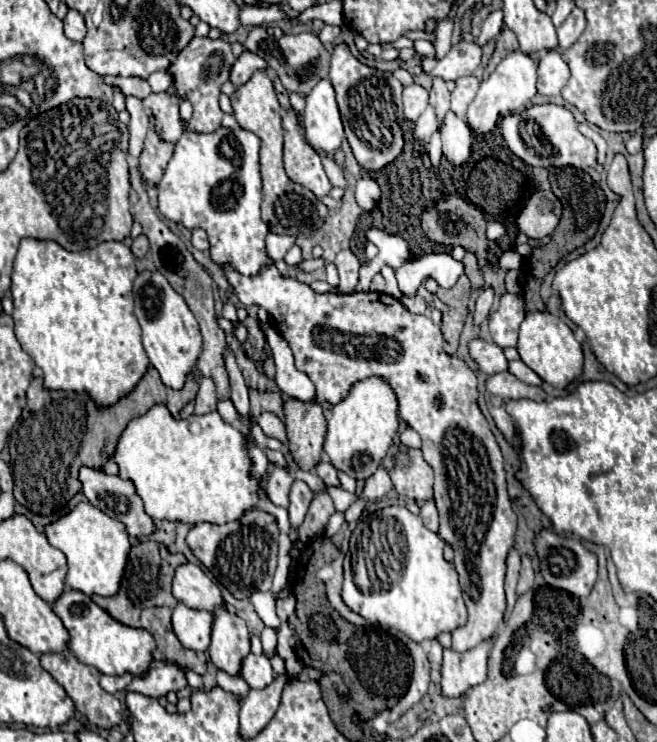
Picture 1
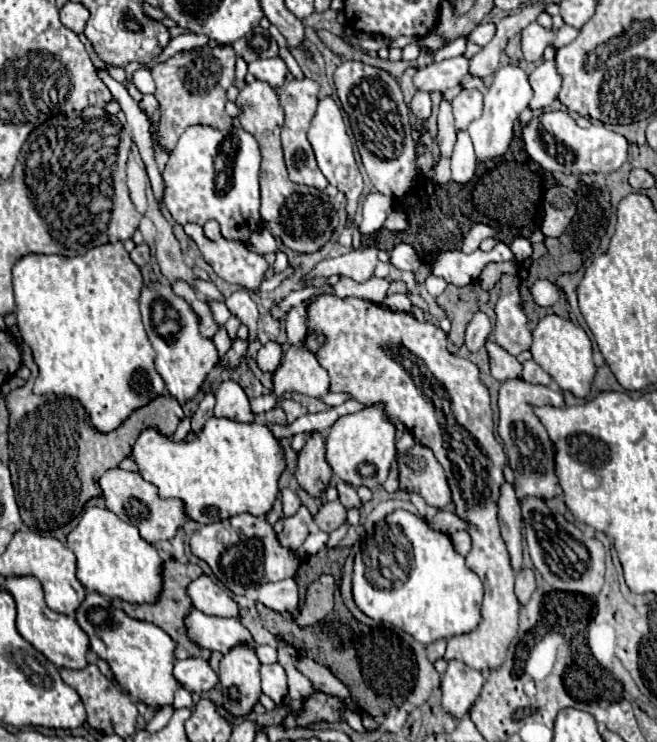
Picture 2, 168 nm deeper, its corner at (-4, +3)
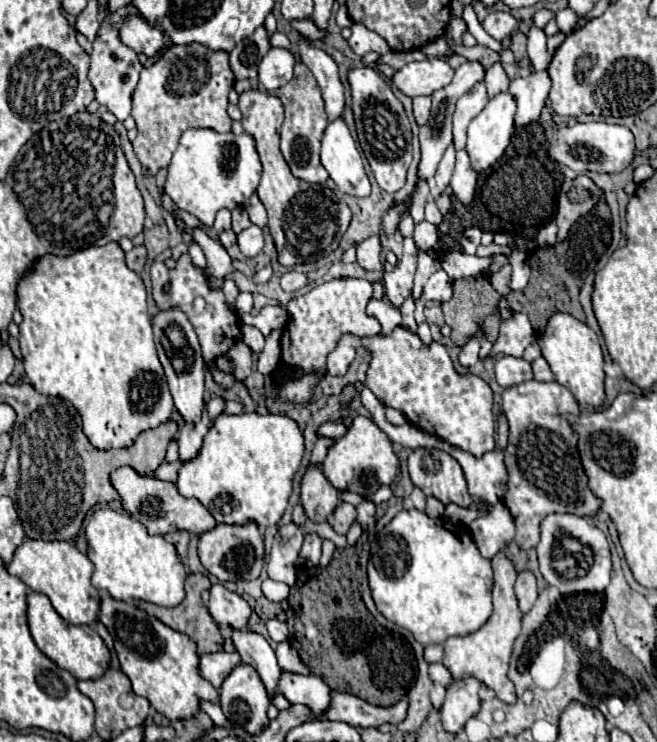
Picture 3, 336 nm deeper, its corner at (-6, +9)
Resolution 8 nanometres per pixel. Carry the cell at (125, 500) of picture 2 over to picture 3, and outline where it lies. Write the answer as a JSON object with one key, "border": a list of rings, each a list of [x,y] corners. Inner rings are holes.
{"border":[[[120,467],[110,475],[114,489],[120,493],[124,507],[132,513],[136,521],[148,527],[150,535],[166,535],[170,531],[188,531],[188,533],[206,533],[214,529],[218,523],[208,513],[208,509],[198,499],[186,499],[178,493],[174,483],[160,481],[156,477],[142,477],[130,467]]]}

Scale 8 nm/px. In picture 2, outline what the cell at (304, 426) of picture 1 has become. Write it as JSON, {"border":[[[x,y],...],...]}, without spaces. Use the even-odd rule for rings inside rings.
{"border":[[[312,431],[306,439],[306,445],[298,453],[296,463],[296,479],[302,489],[306,489],[310,495],[318,495],[324,491],[324,487],[332,481],[332,467],[328,467],[328,461],[324,459],[324,435],[320,431]]]}

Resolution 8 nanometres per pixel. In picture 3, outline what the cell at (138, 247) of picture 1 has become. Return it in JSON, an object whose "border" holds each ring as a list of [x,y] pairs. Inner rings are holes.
{"border":[[[138,245],[138,247],[134,247],[132,251],[126,253],[126,265],[134,273],[140,273],[144,269],[144,263],[146,263],[146,247],[144,245]]]}

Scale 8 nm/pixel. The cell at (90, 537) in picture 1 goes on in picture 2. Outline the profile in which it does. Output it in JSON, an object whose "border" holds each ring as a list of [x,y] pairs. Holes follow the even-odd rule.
{"border":[[[88,507],[84,511],[80,523],[76,525],[76,529],[72,529],[68,533],[66,547],[76,555],[76,577],[84,585],[86,591],[96,591],[110,599],[118,597],[128,603],[154,603],[158,599],[160,585],[162,585],[162,577],[160,577],[162,559],[160,559],[158,551],[140,537],[140,533],[134,525],[118,519],[112,511],[108,511],[104,507]]]}

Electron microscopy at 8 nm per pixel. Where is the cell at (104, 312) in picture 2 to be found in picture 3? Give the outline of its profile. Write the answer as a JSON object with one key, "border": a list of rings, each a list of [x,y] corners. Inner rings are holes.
{"border":[[[116,241],[104,245],[104,247],[90,247],[82,249],[78,253],[72,253],[68,257],[54,257],[54,255],[44,255],[42,259],[36,261],[36,265],[22,277],[18,285],[18,309],[24,315],[24,321],[20,325],[20,353],[22,353],[22,365],[26,371],[26,377],[38,389],[38,393],[48,395],[48,397],[62,397],[74,405],[82,419],[82,431],[86,433],[88,441],[102,451],[108,449],[122,449],[130,447],[134,443],[134,437],[146,429],[156,429],[158,425],[166,423],[172,415],[174,403],[170,397],[170,391],[166,389],[166,377],[162,373],[162,363],[158,361],[156,347],[154,347],[154,337],[152,337],[152,323],[146,311],[146,287],[140,279],[138,273],[130,271],[124,261],[124,251]]]}

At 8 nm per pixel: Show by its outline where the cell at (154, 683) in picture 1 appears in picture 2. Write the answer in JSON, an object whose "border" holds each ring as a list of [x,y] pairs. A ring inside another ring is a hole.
{"border":[[[200,657],[176,661],[174,663],[174,677],[186,691],[196,691],[196,693],[210,691],[218,683],[218,677],[210,669],[208,661],[200,659]]]}

